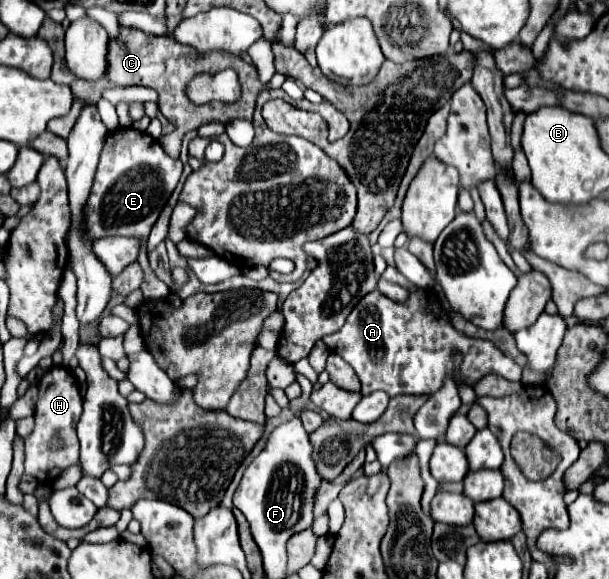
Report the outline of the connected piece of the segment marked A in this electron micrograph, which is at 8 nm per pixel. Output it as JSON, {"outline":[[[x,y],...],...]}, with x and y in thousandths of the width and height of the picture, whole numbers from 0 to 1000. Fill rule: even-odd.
{"outline":[[[622,501],[599,508],[580,528],[567,563],[530,584],[544,608],[557,611],[580,632],[593,656],[593,680],[629,674],[639,684],[652,680],[714,680],[734,649],[777,667],[800,646],[819,646],[829,656],[856,660],[856,632],[829,615],[810,591],[770,584],[747,570],[737,539],[724,528],[714,501],[672,501],[665,522],[649,522]],[[744,608],[757,611],[754,636],[744,625]]]}

